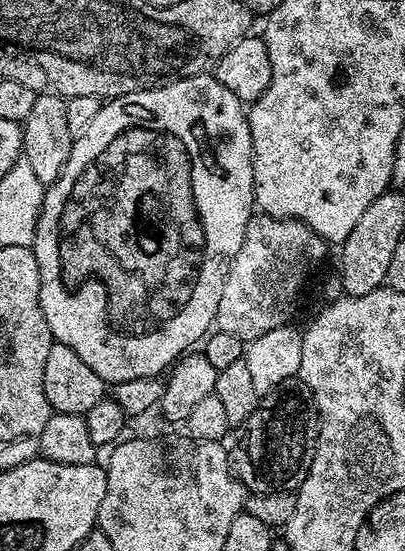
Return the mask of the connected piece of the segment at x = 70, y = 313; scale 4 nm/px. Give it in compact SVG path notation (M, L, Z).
M211 74L190 76L160 88L108 99L97 118L93 118L87 129L74 137L61 174L46 185L33 249L41 270L41 310L45 314L45 322L49 322L54 343L69 346L69 350L74 350L90 368L97 370L103 381L120 384L129 378L149 378L166 373L180 356L194 349L212 331L225 278L235 261L237 250L241 250L241 242L255 208L253 150L247 114L244 101L239 100L237 94L225 90L225 86L221 86L221 82Z

